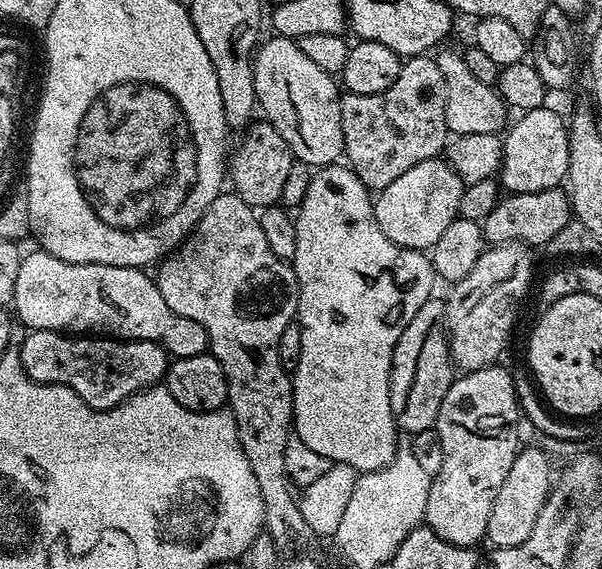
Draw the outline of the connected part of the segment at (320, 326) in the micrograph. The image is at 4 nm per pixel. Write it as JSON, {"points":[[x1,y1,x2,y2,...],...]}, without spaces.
{"points":[[341,162,332,163,329,167,317,168,311,174,308,193,304,196,302,204,296,209,294,224,296,225,296,253,292,260,292,266,298,278,296,322,301,327,302,332,300,333,300,357,296,369,292,372,292,386,294,388,293,434,310,450,311,456,329,459,331,464,352,465,359,473,380,470,381,467,386,467,393,461,393,457,398,451,400,431,395,424,390,404,390,366,396,349,396,341,400,341,400,333,404,333,408,321,412,321,412,317,416,317,420,305,427,303,435,294,434,267,430,264,430,256,427,252,401,247,388,241,388,237,384,237,384,229,380,229,374,216,374,199,371,191,362,184,360,177,356,177,353,169]]}

